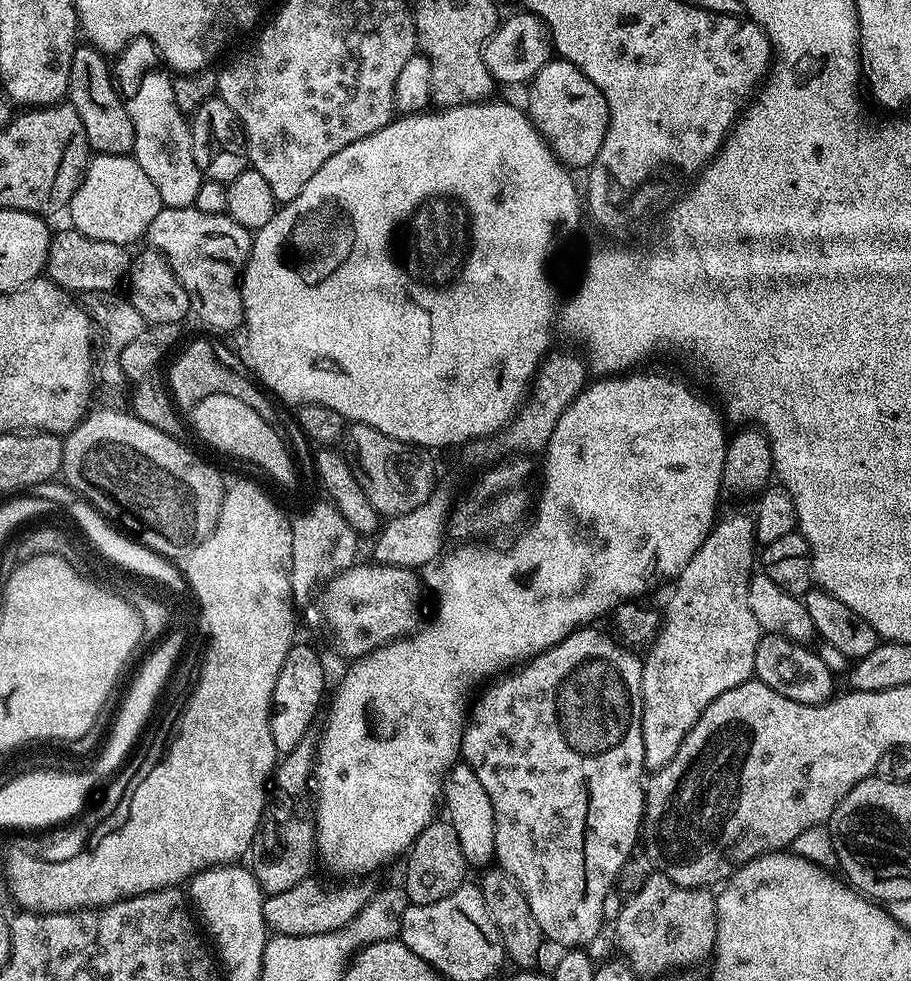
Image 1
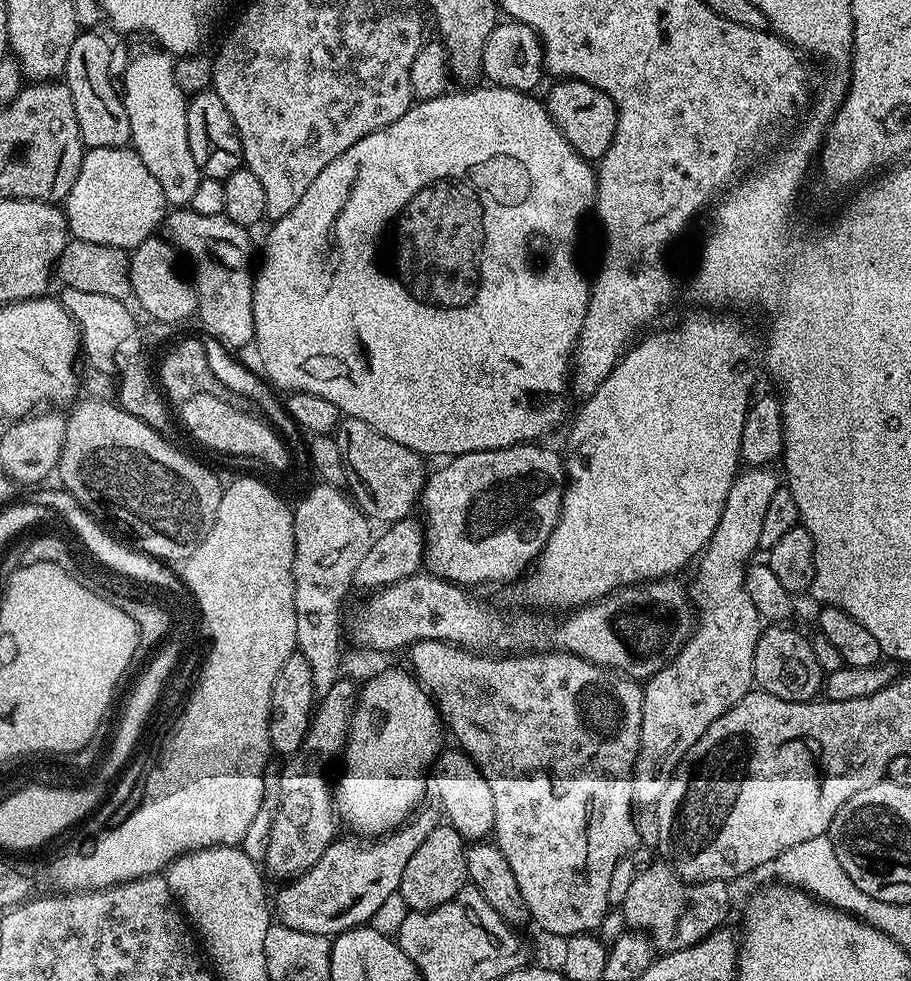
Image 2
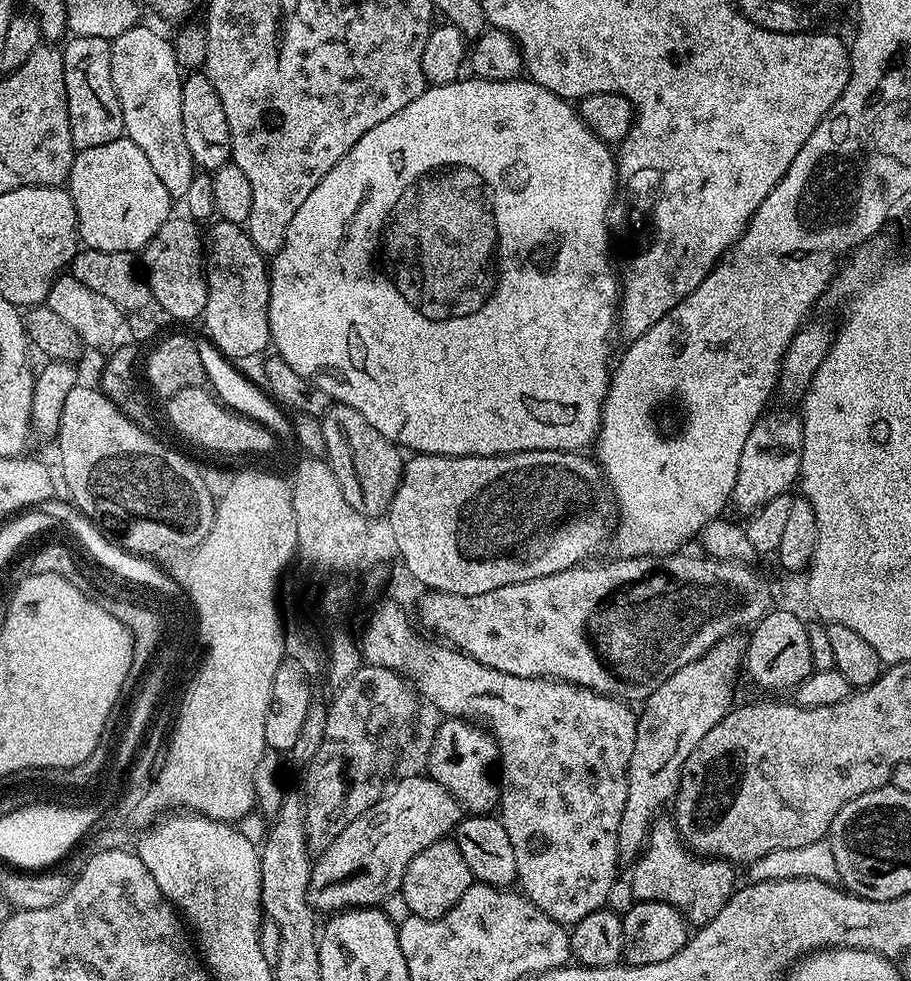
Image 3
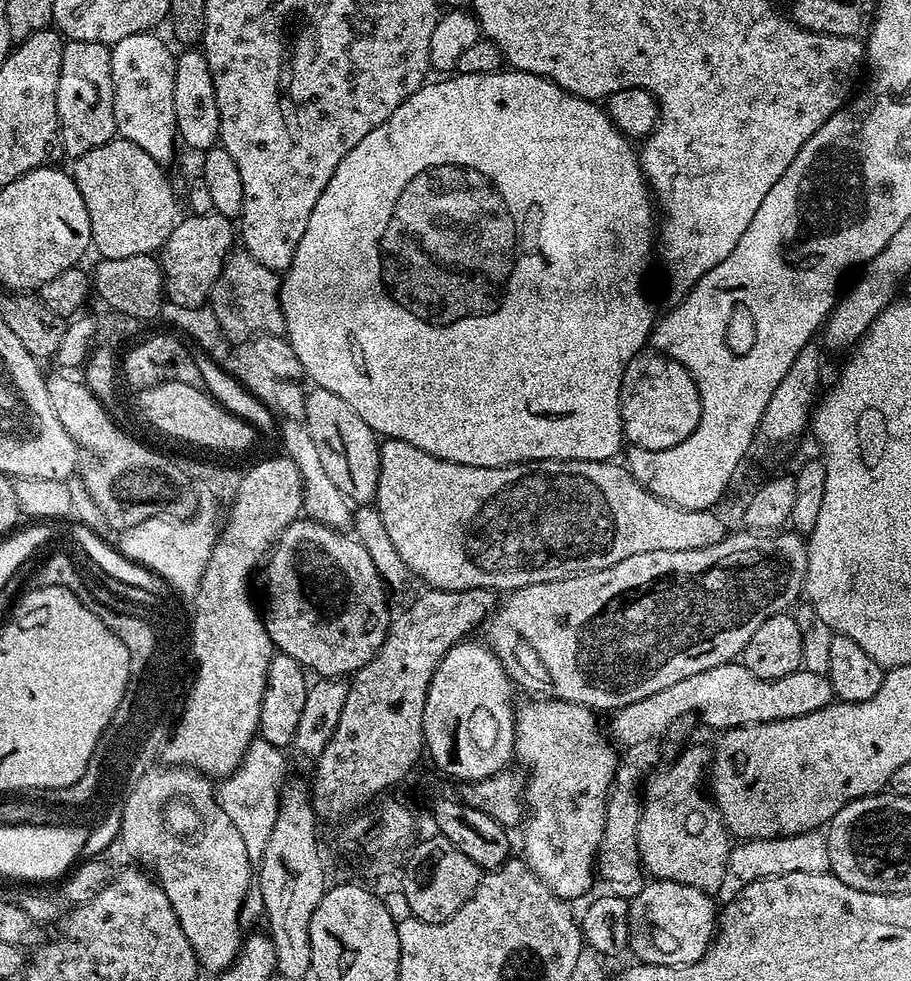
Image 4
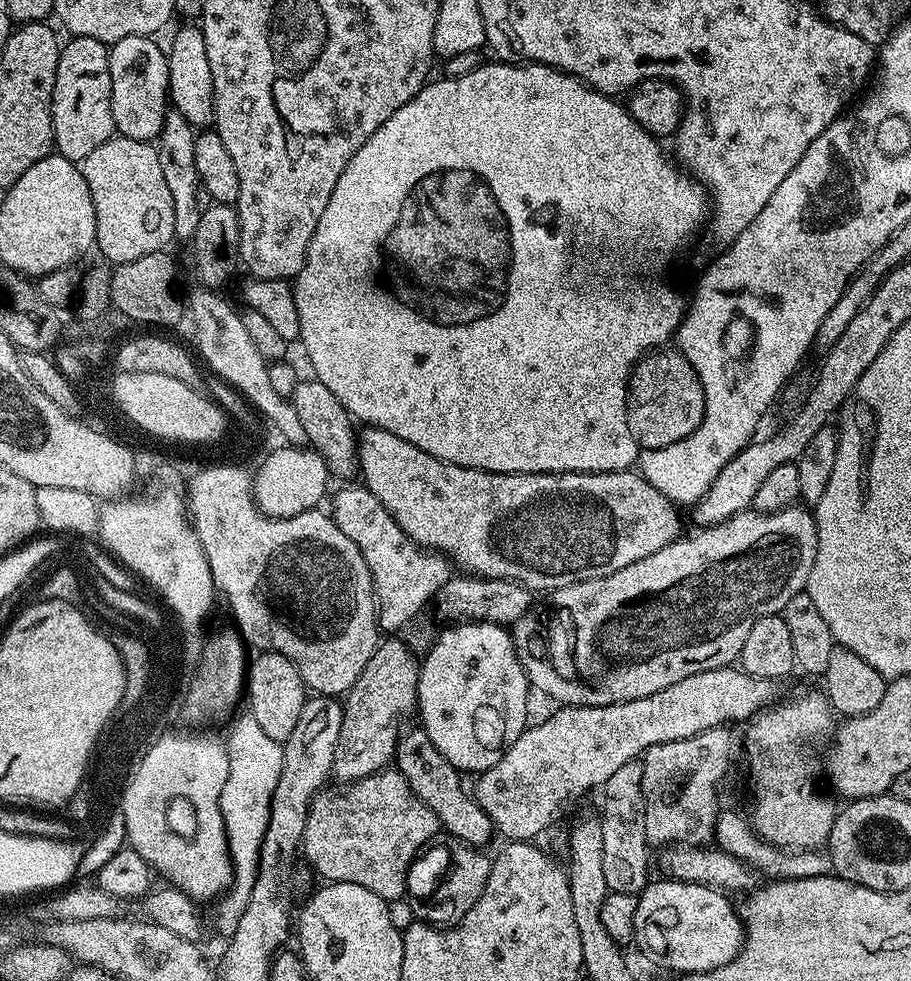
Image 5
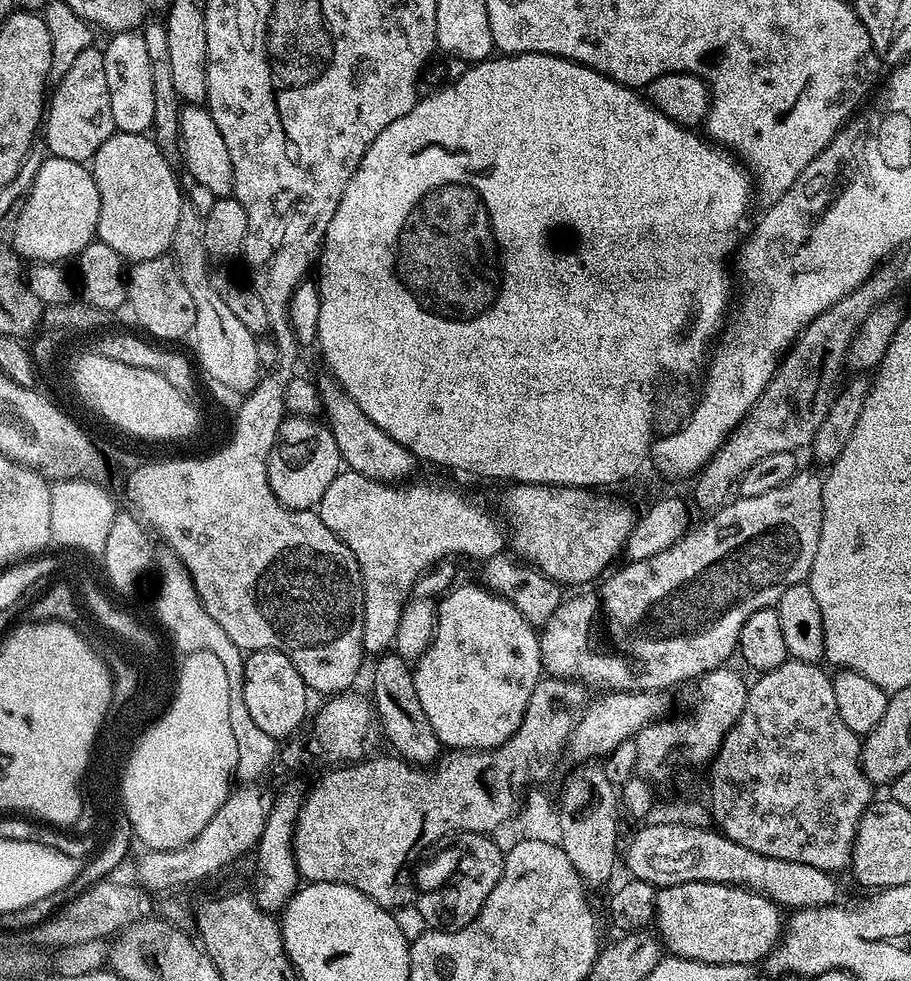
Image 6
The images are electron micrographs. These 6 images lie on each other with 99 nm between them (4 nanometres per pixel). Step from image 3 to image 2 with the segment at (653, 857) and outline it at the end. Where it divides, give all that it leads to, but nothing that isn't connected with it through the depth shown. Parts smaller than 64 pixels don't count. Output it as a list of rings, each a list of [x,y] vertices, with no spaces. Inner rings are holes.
[[[653,862],[648,868],[639,869],[630,882],[630,891],[626,893],[626,902],[622,905],[624,920],[629,929],[643,932],[652,941],[652,947],[657,953],[677,952],[705,940],[711,932],[725,923],[728,916],[728,888],[722,880],[711,880],[701,884],[689,884],[680,875],[663,862]]]

